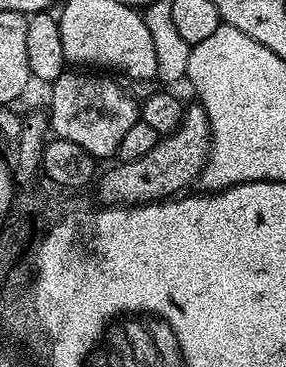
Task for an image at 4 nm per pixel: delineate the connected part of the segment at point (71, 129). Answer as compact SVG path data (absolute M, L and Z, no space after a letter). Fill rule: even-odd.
M82 72L86 74L61 74L49 87L50 130L57 137L70 140L80 145L95 160L113 159L120 148L120 140L132 128L132 124L140 121L140 106L131 96L125 85L113 82L98 72Z

